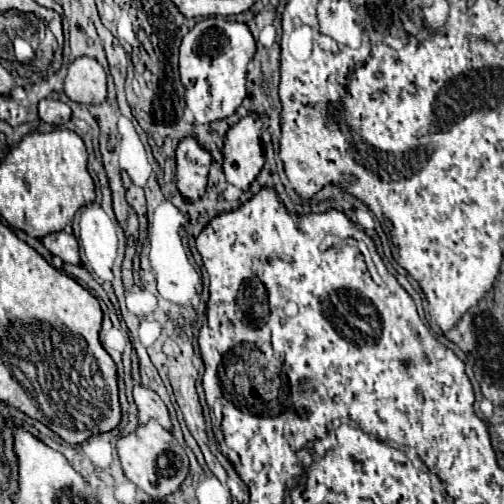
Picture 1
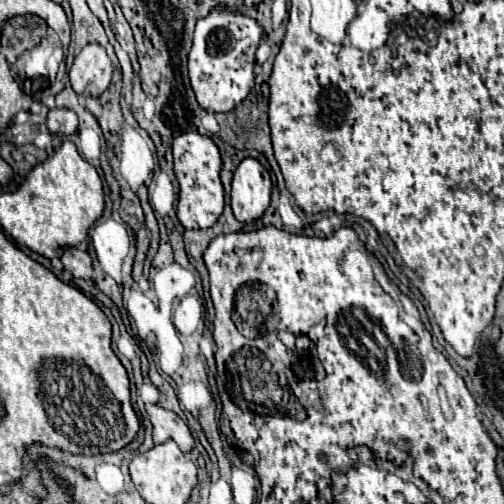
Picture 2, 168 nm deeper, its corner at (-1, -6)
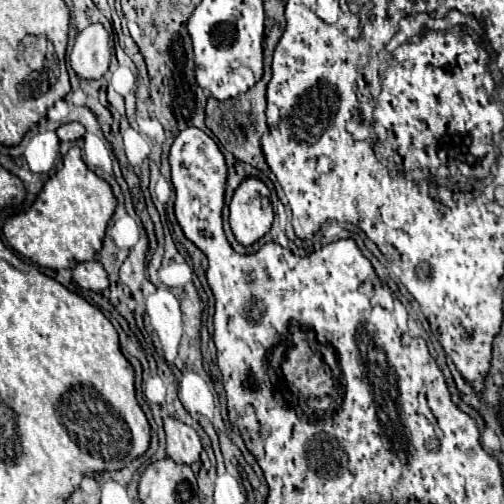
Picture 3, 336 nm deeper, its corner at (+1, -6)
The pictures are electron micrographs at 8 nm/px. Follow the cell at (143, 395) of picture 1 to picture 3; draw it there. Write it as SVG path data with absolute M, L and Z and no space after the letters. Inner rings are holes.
M165 418L165 436L167 436L167 454L173 458L177 464L193 464L199 460L201 454L201 440L197 432L175 420L175 418Z

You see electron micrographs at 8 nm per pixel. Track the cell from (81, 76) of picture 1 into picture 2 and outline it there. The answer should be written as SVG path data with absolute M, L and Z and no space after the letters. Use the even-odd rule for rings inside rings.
M87 44L69 70L69 80L75 94L99 98L111 82L111 60L99 44Z

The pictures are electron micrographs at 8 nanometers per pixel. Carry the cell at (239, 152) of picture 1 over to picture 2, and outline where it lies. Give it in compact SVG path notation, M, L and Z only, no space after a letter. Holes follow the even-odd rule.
M245 158L237 166L231 182L231 208L237 220L253 222L269 206L271 176L255 158Z

